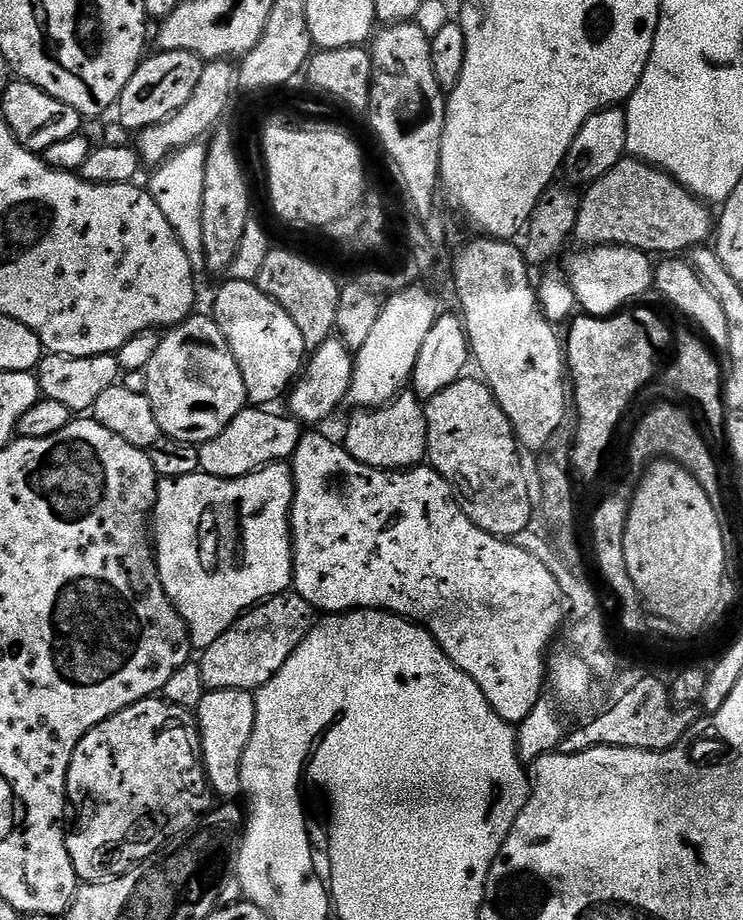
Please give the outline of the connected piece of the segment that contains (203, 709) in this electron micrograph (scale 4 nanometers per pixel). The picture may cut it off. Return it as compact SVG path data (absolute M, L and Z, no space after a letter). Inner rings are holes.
M242 690L205 691L199 708L194 712L200 730L200 754L211 791L228 802L241 799L242 758L250 742L250 734L256 725L256 698L251 692Z

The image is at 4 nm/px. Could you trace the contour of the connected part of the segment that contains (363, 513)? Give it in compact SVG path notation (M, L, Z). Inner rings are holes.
M308 430L303 433L296 447L296 452L290 461L292 481L294 482L294 496L292 498L292 582L294 591L320 614L339 614L353 610L375 610L391 612L393 616L403 616L414 624L427 630L438 642L438 646L474 682L478 682L478 690L486 694L486 702L490 702L492 709L506 723L519 726L534 710L534 706L542 699L543 688L546 688L546 661L550 655L552 639L560 628L560 619L564 612L560 609L562 597L559 582L532 553L516 548L507 539L492 536L484 532L470 518L466 518L463 510L456 505L456 498L452 495L452 487L431 466L417 466L407 470L385 470L371 468L358 462L344 449L343 443L323 436L320 430Z

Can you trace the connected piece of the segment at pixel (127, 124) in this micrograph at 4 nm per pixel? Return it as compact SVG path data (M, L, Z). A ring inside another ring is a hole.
M186 50L157 51L155 55L140 61L118 101L120 124L131 134L139 134L145 128L166 122L166 118L182 110L182 106L190 102L194 90L198 90L198 78L202 78L205 61L199 56Z

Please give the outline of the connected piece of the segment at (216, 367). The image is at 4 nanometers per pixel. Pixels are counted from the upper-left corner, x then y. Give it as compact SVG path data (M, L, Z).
M193 314L175 328L165 331L160 338L158 351L150 358L147 369L150 406L154 406L154 418L158 418L161 433L167 439L195 444L206 443L210 438L222 434L226 426L248 404L246 386L242 382L242 370L234 362L234 354L211 315Z

